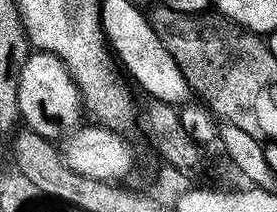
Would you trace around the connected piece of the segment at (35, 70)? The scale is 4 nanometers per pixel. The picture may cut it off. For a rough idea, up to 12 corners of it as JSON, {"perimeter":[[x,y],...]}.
{"perimeter":[[34,50],[17,114],[54,141],[77,130],[81,90],[57,55]]}

